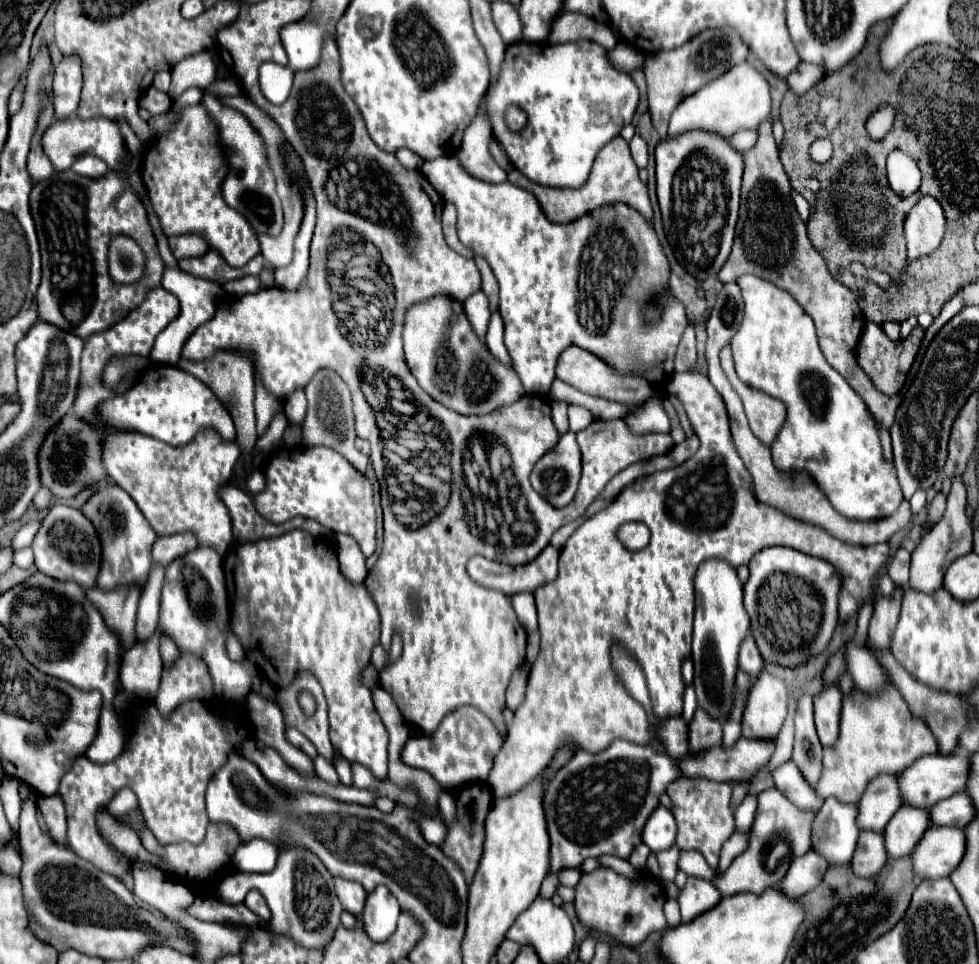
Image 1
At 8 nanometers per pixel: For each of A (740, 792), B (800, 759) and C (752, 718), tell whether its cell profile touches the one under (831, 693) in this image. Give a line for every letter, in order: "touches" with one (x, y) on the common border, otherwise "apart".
A: apart
B: touches (819, 740)
C: apart

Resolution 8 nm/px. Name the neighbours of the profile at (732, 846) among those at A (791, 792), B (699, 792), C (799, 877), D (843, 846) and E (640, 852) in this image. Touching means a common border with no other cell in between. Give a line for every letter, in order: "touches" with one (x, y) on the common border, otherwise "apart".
A: apart
B: touches (720, 850)
C: apart
D: apart
E: apart

